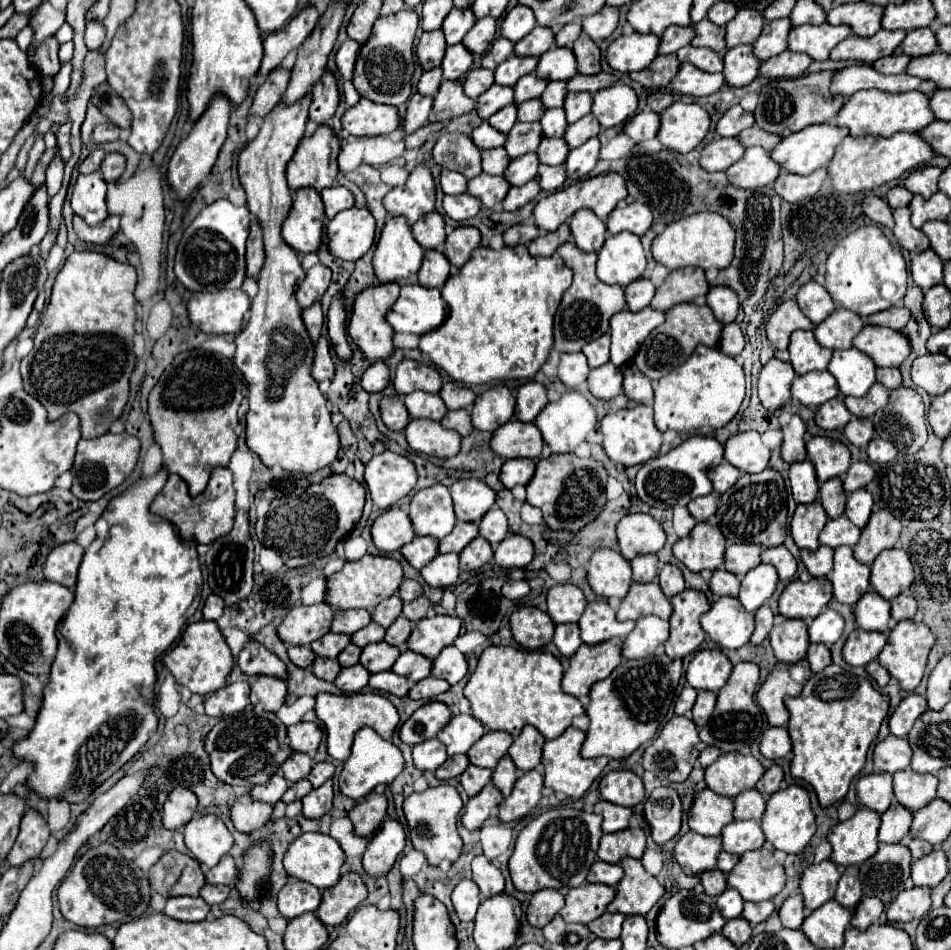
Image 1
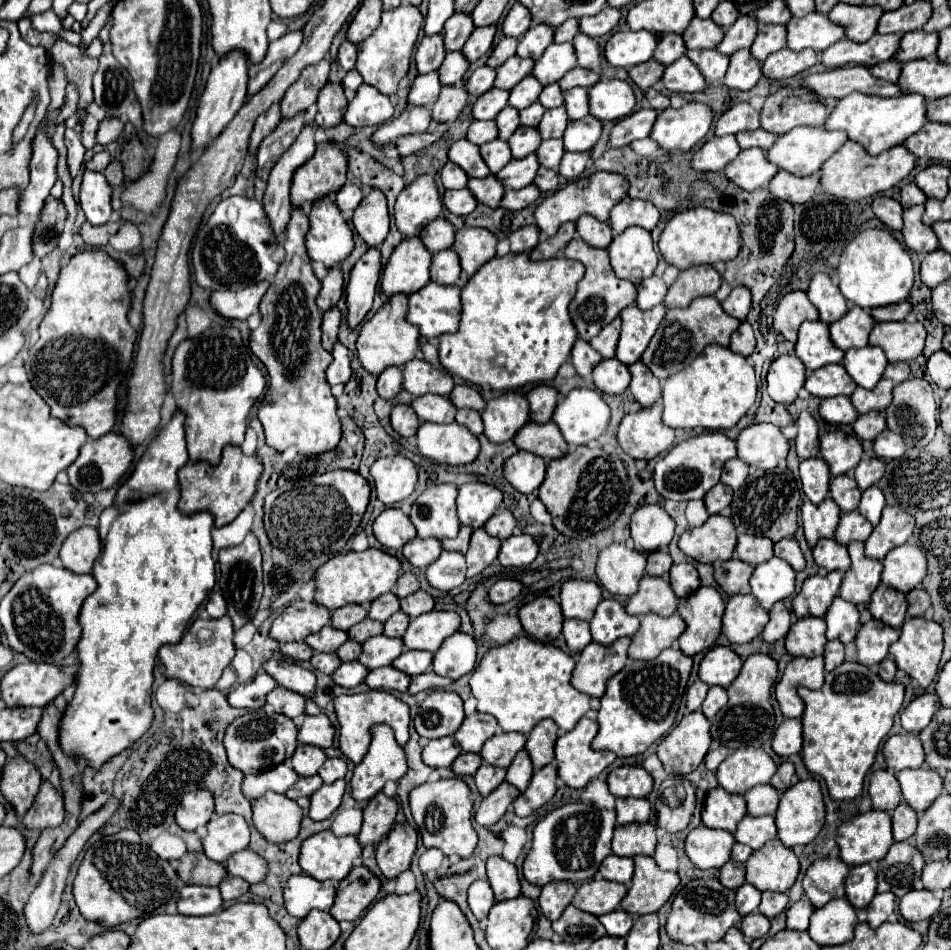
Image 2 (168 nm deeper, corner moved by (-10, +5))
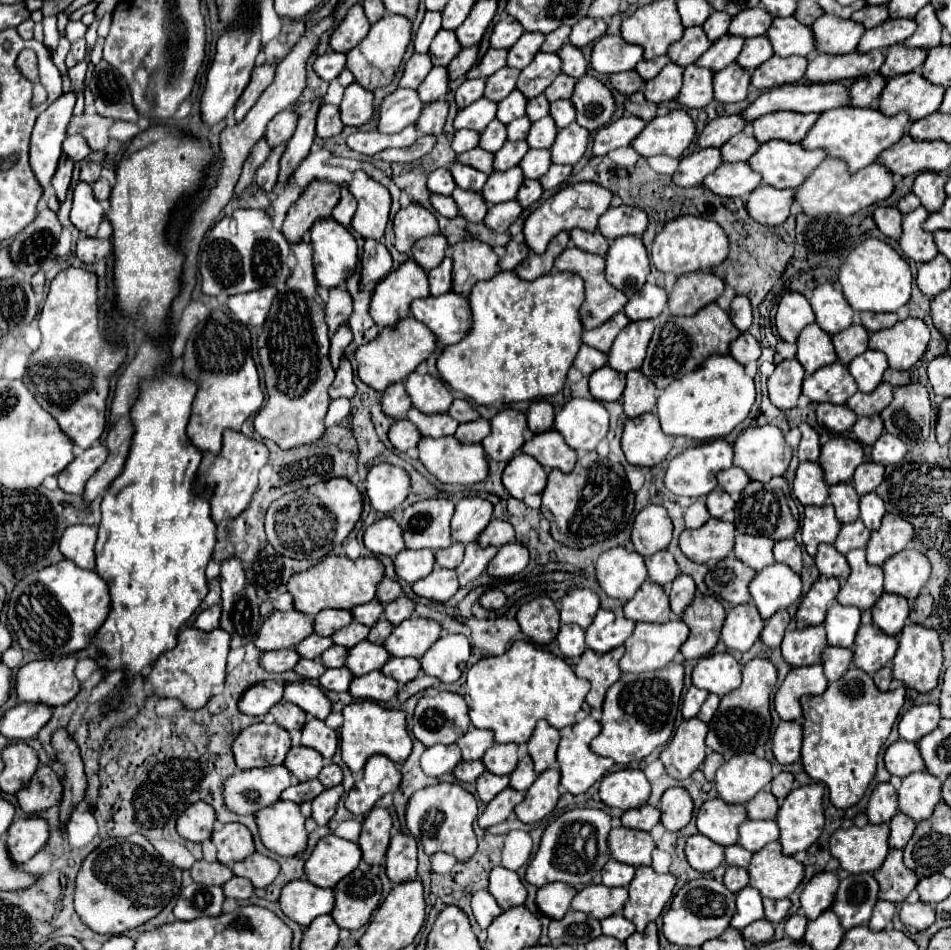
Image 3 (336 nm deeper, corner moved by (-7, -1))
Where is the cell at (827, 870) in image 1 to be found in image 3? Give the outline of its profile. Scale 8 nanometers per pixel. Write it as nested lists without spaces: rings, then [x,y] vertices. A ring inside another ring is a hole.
[[[820,872],[806,884],[806,888],[800,894],[800,904],[808,920],[816,920],[824,910],[832,906],[836,888],[838,888],[836,872]]]

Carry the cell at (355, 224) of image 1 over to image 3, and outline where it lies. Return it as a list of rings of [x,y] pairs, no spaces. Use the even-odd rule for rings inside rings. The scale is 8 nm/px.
[[[356,170],[352,174],[352,180],[348,182],[348,192],[352,192],[358,202],[352,228],[360,232],[364,238],[380,240],[388,224],[392,202],[388,188],[364,174],[362,170]]]

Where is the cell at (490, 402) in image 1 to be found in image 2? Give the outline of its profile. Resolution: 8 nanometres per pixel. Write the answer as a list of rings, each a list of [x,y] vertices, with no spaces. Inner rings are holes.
[[[505,392],[489,400],[481,416],[485,436],[491,442],[507,442],[529,420],[529,402],[519,392]]]

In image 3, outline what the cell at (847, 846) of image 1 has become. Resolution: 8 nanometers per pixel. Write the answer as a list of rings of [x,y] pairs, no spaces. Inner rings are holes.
[[[866,824],[864,828],[840,828],[830,836],[830,854],[850,874],[874,872],[888,854],[888,824]]]

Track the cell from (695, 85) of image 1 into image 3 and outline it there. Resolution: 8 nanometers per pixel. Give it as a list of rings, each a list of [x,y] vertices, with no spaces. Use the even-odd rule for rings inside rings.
[[[674,62],[666,64],[654,80],[648,80],[644,84],[644,96],[648,98],[648,102],[660,104],[660,102],[674,100],[682,88],[682,72],[684,68],[680,68],[678,64]]]

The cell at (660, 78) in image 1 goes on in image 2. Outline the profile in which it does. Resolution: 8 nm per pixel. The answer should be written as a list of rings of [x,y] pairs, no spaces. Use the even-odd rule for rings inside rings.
[[[651,58],[651,60],[645,62],[645,64],[633,66],[633,68],[629,70],[629,76],[631,76],[631,80],[633,80],[641,90],[647,90],[647,88],[651,88],[655,82],[661,80],[663,72],[665,72],[665,66]]]

